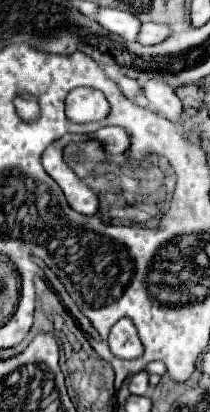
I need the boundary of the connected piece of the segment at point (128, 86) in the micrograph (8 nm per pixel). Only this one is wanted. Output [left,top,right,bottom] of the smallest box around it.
[117,76,139,98]

